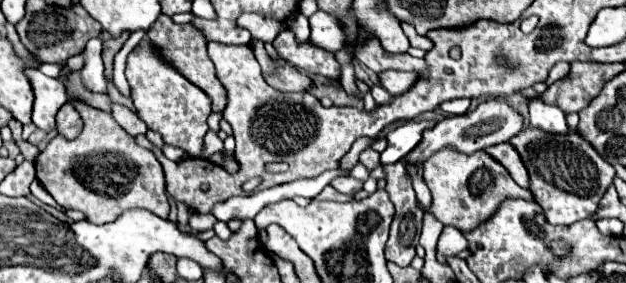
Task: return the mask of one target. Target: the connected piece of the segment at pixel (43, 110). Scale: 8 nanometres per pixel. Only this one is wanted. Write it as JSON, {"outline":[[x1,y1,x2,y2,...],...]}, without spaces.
{"outline":[[28,69,26,75,30,77,30,83,34,87,34,113,32,113,32,121,38,129,42,131,52,131,56,127,54,117,58,113,58,109,66,103,66,89,58,79,50,79,46,77,42,71,38,69]]}

